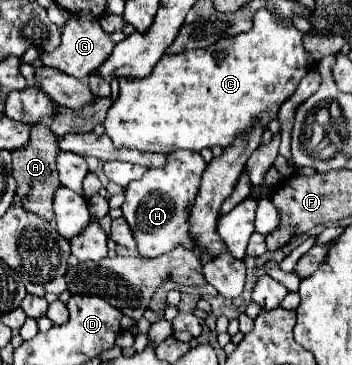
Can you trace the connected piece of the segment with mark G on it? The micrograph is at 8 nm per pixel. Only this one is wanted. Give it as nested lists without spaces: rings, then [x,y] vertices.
[[[70,17],[68,23],[62,29],[62,43],[52,51],[52,53],[42,53],[40,61],[46,67],[54,67],[66,75],[72,75],[76,79],[84,79],[90,73],[96,71],[96,67],[100,67],[108,55],[112,53],[112,49],[124,39],[126,35],[122,31],[116,33],[104,33],[98,19],[84,19],[84,17]]]

